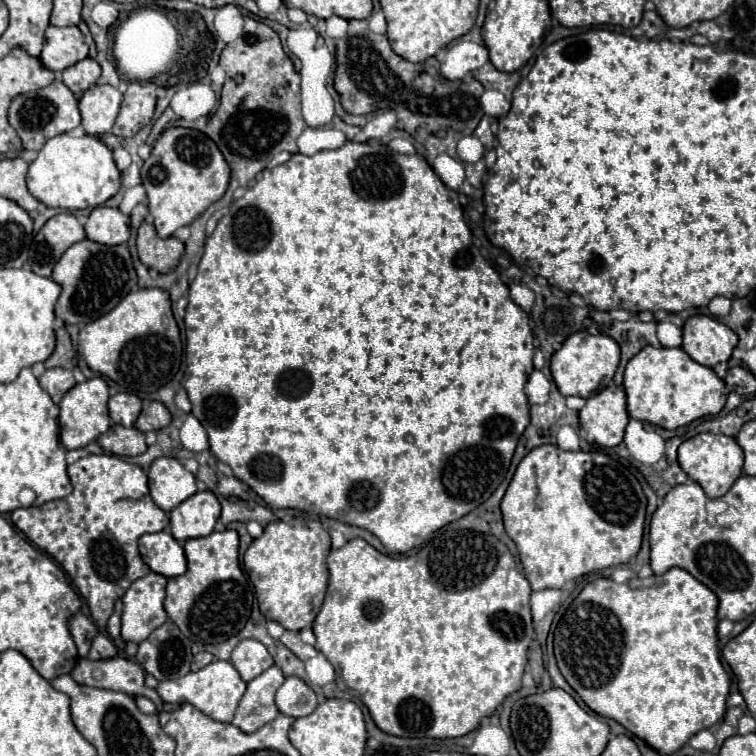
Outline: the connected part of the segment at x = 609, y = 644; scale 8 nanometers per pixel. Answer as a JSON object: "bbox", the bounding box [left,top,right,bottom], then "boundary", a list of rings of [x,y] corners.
{"bbox":[555,565,729,755],"boundary":[[[625,565],[615,568],[610,577],[599,577],[593,583],[587,583],[583,591],[573,599],[565,615],[555,627],[555,659],[559,665],[559,671],[563,673],[565,681],[579,693],[579,697],[585,701],[585,705],[595,711],[597,715],[615,719],[621,723],[627,731],[643,739],[649,747],[659,751],[661,755],[671,755],[677,749],[681,749],[699,729],[713,727],[719,719],[725,715],[725,699],[729,695],[729,675],[721,665],[719,649],[717,649],[717,597],[711,589],[701,585],[695,577],[691,577],[687,571],[673,567],[663,575],[651,575],[647,579],[639,579],[639,576],[629,578],[629,569]]]}

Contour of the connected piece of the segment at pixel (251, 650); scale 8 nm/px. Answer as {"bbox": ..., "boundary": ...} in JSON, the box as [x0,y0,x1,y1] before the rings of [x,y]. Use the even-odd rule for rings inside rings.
{"bbox":[231,639,273,681],"boundary":[[[245,639],[233,649],[231,663],[239,671],[243,681],[251,681],[273,665],[273,657],[263,643],[255,639]]]}

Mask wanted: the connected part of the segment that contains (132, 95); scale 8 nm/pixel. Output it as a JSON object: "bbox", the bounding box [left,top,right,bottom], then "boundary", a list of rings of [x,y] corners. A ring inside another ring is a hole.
{"bbox":[111,81,155,137],"boundary":[[[131,81],[123,95],[121,111],[111,133],[117,137],[133,137],[139,129],[143,129],[151,121],[155,111],[155,91],[155,83]]]}

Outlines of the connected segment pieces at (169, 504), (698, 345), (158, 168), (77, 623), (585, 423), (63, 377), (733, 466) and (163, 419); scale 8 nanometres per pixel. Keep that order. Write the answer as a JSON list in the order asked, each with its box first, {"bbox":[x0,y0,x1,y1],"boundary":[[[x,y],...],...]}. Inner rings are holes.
[{"bbox":[149,457,197,511],"boundary":[[[159,457],[149,468],[149,491],[163,511],[171,511],[181,501],[197,493],[195,477],[173,457]]]},{"bbox":[683,315,735,367],"boundary":[[[695,315],[683,325],[683,351],[705,367],[729,361],[735,345],[735,331],[713,317]]]},{"bbox":[141,129,229,237],"boundary":[[[165,129],[151,151],[151,157],[141,167],[141,179],[149,201],[147,207],[155,219],[157,235],[171,237],[179,227],[193,223],[211,203],[223,197],[229,177],[229,165],[213,139],[195,129]]]},{"bbox":[67,613,99,657],"boundary":[[[75,613],[69,617],[67,621],[69,625],[69,631],[71,631],[71,637],[79,649],[79,657],[87,657],[87,651],[89,651],[89,645],[91,645],[91,639],[99,633],[95,623],[85,617],[83,613]]]},{"bbox":[579,383,629,447],"boundary":[[[609,383],[605,389],[591,395],[587,405],[579,411],[579,423],[587,443],[597,447],[619,445],[629,423],[625,391],[615,383]]]},{"bbox":[39,367,75,403],"boundary":[[[57,367],[57,369],[47,369],[43,373],[43,377],[39,379],[39,383],[49,393],[49,397],[55,403],[59,403],[61,397],[75,385],[75,379],[73,379],[73,373],[69,369]]]},{"bbox":[679,433,743,499],"boundary":[[[699,433],[681,443],[679,465],[693,481],[697,481],[703,487],[707,497],[715,499],[715,497],[723,497],[729,491],[729,487],[735,483],[735,479],[741,475],[743,451],[733,437],[727,437],[721,433],[719,435],[717,433]]]},{"bbox":[135,401,171,431],"boundary":[[[151,401],[139,415],[135,427],[139,431],[159,431],[171,423],[171,413],[161,401]]]}]

